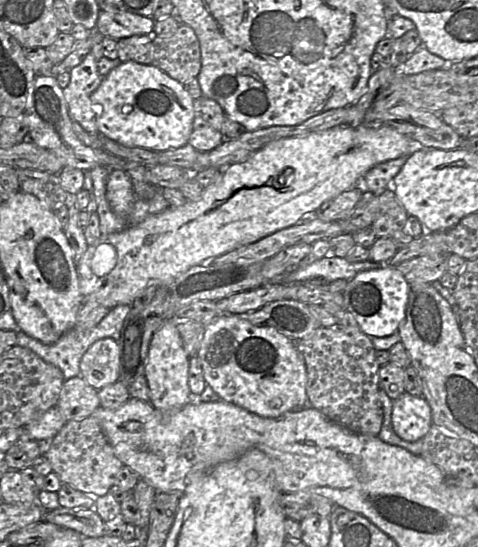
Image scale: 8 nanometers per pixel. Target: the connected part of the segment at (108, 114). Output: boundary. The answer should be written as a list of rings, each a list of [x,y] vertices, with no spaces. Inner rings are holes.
[[[120,63],[102,78],[90,100],[101,105],[99,133],[121,145],[166,151],[188,144],[196,115],[194,100],[183,84],[153,64]]]

